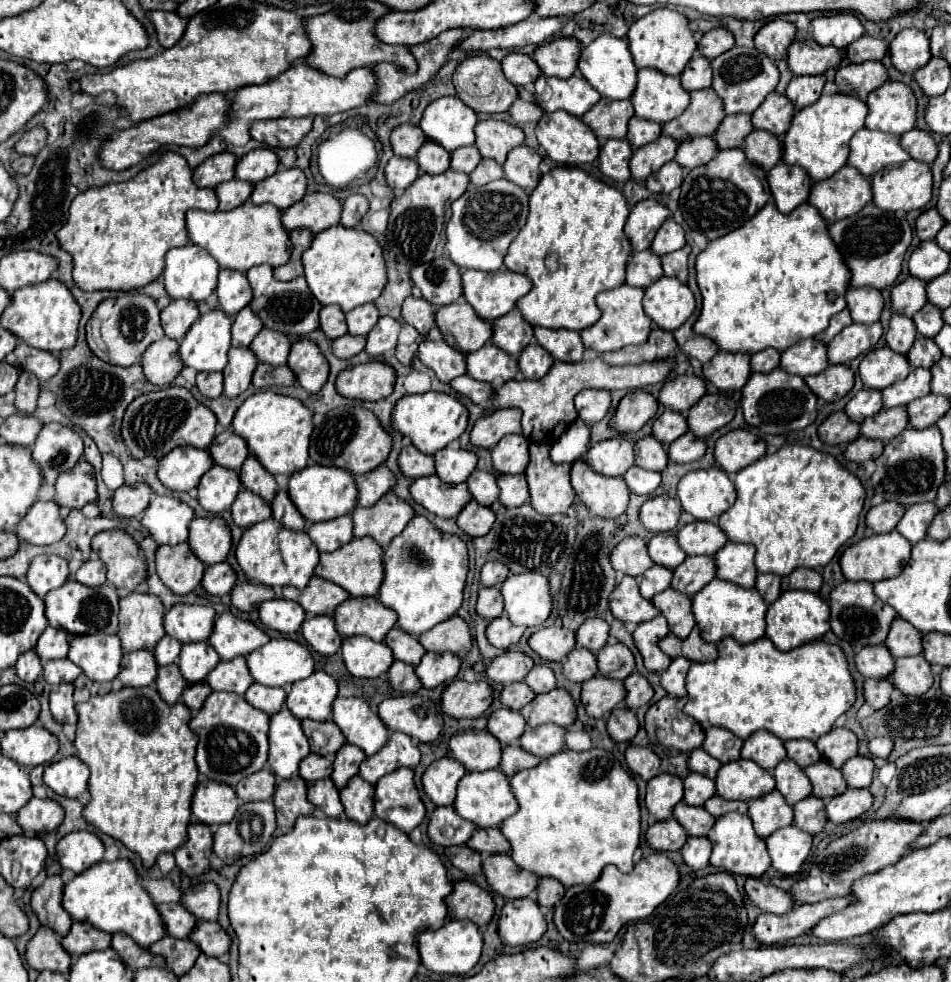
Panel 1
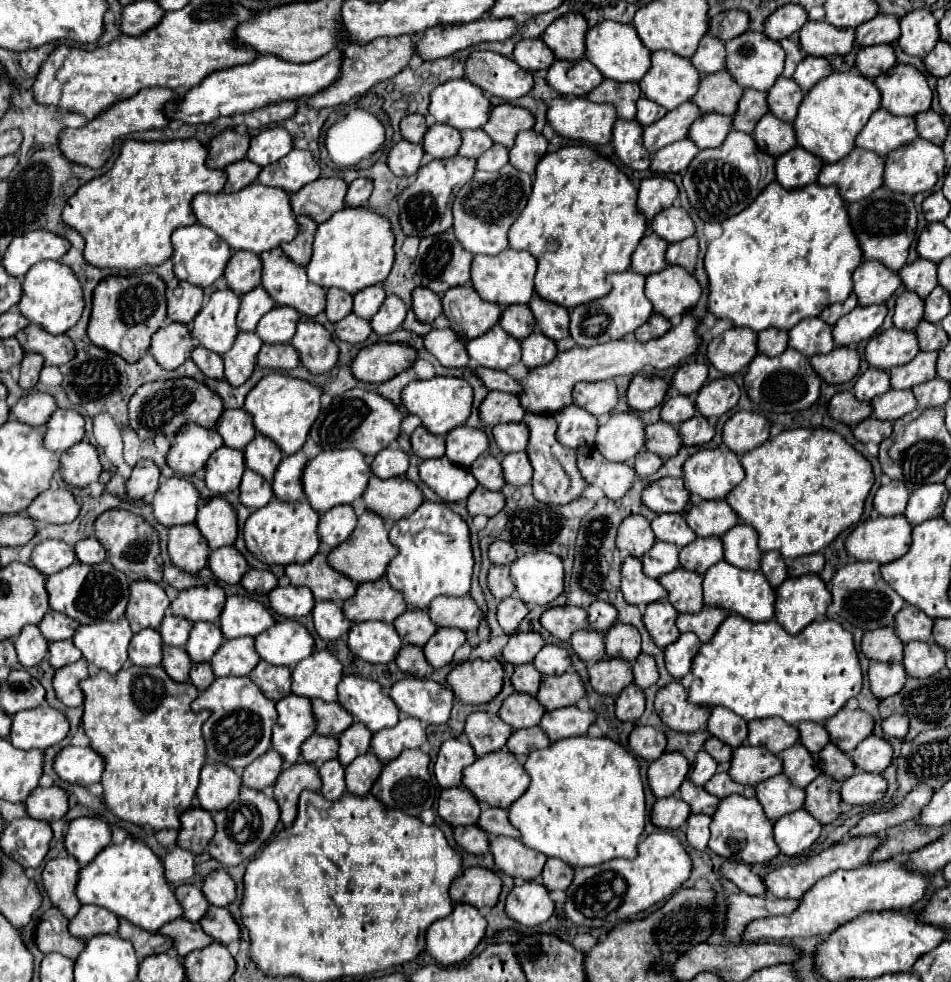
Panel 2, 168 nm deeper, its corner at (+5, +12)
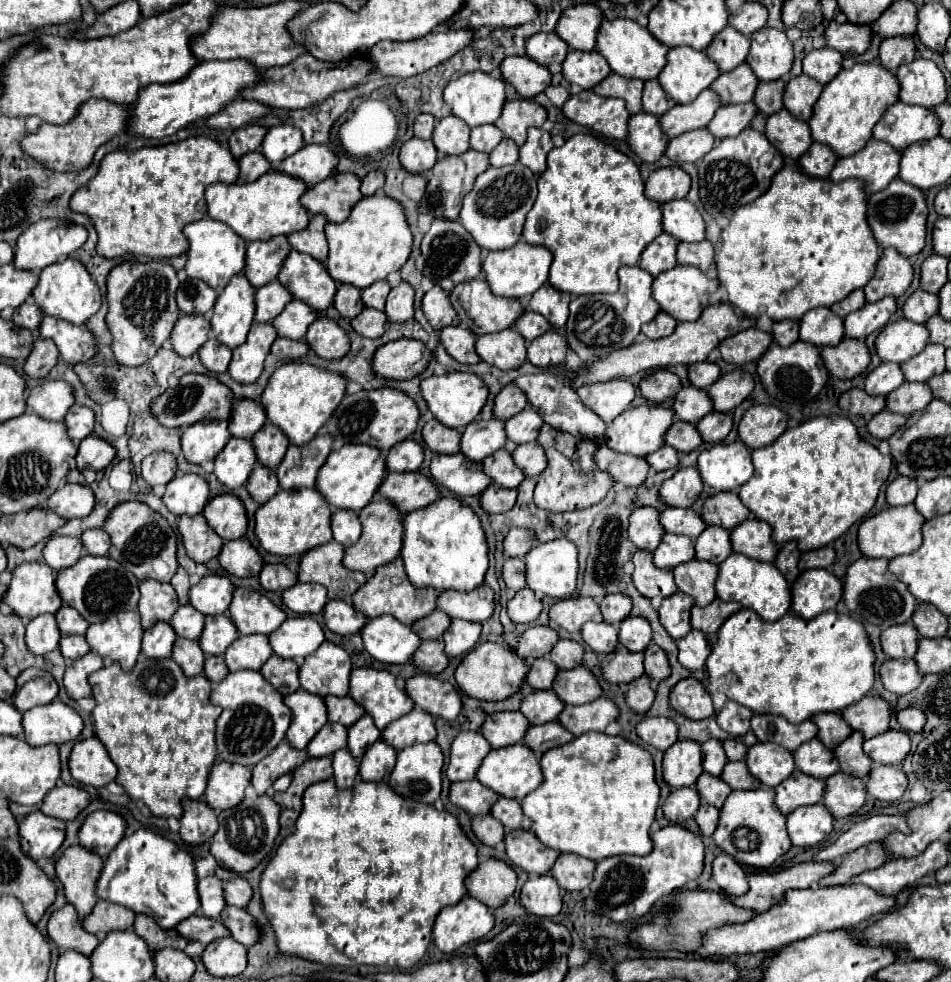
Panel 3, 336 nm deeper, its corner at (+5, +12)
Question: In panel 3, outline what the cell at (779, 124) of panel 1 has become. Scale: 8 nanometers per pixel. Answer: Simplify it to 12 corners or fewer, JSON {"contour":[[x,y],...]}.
{"contour":[[806,74],[790,78],[784,108],[808,120],[824,86]]}

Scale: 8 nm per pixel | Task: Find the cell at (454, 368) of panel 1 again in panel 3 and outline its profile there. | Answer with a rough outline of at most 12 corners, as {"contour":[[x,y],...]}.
{"contour":[[462,326],[442,328],[442,344],[462,364],[476,364],[474,332]]}

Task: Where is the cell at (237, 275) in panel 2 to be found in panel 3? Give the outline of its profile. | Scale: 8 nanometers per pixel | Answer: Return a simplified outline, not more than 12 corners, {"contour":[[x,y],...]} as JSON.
{"contour":[[286,236],[250,242],[244,274],[260,288],[276,280],[292,246]]}

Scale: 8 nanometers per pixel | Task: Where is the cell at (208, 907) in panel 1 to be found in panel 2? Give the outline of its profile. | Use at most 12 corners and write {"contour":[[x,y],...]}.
{"contour":[[224,870],[210,872],[202,892],[212,906],[228,906],[236,886]]}

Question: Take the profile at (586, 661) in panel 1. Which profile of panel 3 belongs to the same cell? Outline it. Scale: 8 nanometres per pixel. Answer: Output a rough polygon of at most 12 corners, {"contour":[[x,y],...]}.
{"contour":[[588,622],[584,642],[602,658],[618,644],[618,628]]}

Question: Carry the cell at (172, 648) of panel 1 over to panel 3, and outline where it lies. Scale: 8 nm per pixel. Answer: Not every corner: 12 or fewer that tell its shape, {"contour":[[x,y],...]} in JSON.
{"contour":[[186,604],[170,624],[178,636],[196,640],[204,630],[204,614]]}

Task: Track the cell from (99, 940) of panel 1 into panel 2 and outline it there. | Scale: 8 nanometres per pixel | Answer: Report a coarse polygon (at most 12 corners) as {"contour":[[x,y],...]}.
{"contour":[[80,906],[68,932],[82,940],[114,934],[118,916],[100,906]]}

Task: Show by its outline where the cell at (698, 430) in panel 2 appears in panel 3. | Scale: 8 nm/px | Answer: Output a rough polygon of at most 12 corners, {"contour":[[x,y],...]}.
{"contour":[[710,412],[698,422],[704,442],[722,442],[734,414]]}

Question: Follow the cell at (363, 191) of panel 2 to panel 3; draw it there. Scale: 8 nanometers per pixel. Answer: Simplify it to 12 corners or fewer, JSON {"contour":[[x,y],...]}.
{"contour":[[370,170],[362,178],[362,194],[376,194],[384,186],[384,172]]}

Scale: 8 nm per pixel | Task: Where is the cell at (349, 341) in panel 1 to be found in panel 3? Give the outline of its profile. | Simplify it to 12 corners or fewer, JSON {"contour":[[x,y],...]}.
{"contour":[[364,308],[352,328],[366,338],[380,338],[388,318]]}

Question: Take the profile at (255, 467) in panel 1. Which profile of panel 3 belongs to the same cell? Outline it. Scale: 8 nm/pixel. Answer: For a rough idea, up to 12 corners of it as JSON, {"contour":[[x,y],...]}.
{"contour":[[266,422],[252,438],[258,462],[276,468],[288,448]]}

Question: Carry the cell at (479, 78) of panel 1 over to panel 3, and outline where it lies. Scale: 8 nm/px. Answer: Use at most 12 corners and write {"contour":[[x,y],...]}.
{"contour":[[510,56],[502,78],[522,98],[544,92],[552,74],[528,56]]}

